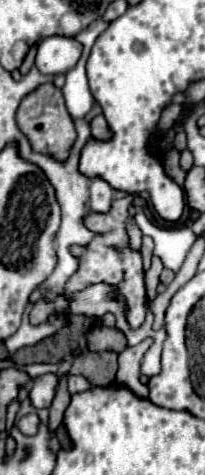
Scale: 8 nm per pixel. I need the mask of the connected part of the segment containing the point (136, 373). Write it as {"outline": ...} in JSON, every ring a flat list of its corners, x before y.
{"outline":[[146,338,138,346,128,346,126,350,122,350,118,354,116,382,126,386,128,390,132,390,140,398,148,398,148,388,140,382,140,362,142,362,146,348,150,348,152,342,154,342,152,338]]}

